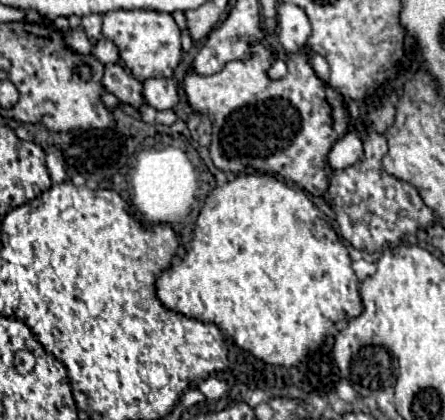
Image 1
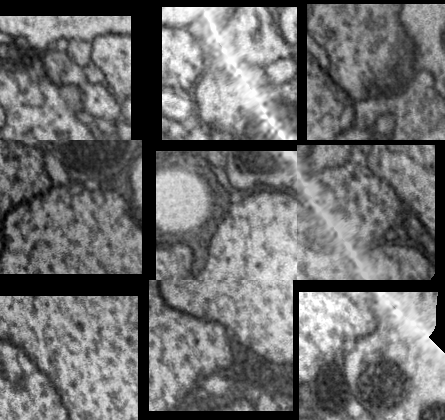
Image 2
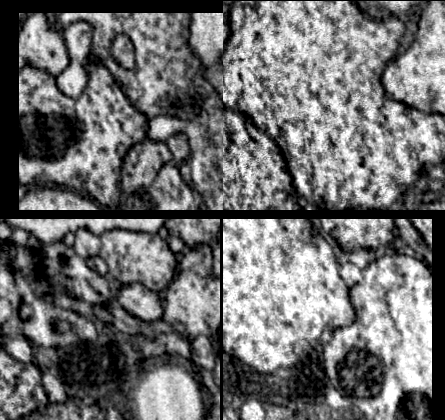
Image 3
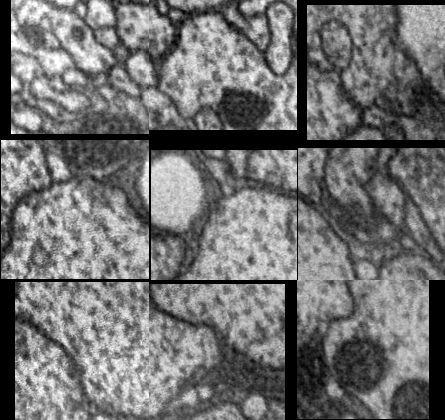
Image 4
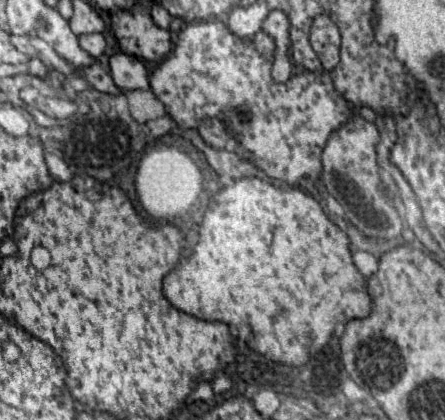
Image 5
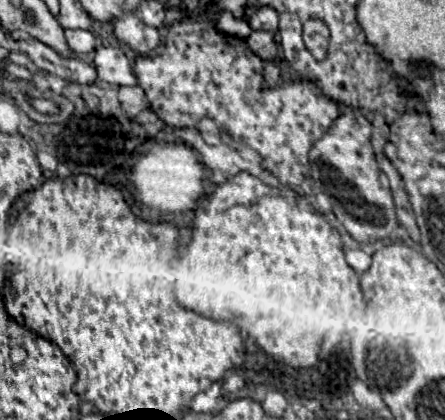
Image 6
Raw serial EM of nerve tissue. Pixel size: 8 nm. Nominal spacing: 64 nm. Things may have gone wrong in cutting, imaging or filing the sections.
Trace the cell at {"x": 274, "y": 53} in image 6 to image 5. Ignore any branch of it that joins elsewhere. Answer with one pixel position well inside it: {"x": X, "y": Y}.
{"x": 264, "y": 44}

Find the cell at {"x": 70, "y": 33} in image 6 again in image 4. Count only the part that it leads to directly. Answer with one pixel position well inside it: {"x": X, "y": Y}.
{"x": 108, "y": 36}

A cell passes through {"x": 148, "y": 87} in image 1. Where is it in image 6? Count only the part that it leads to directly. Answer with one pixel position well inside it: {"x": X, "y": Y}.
{"x": 113, "y": 67}

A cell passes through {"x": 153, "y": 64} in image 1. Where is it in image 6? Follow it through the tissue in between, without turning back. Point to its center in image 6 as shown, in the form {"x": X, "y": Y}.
{"x": 131, "y": 30}

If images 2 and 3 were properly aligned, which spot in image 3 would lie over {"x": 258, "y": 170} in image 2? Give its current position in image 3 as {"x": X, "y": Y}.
{"x": 40, "y": 165}

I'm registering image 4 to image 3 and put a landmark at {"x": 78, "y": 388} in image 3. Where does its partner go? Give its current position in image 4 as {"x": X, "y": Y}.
{"x": 81, "y": 167}

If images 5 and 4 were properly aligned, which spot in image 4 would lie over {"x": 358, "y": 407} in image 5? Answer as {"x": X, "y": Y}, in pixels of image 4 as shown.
{"x": 342, "y": 406}

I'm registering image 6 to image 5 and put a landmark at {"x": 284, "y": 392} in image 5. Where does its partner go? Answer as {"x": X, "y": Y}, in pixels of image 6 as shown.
{"x": 292, "y": 394}

